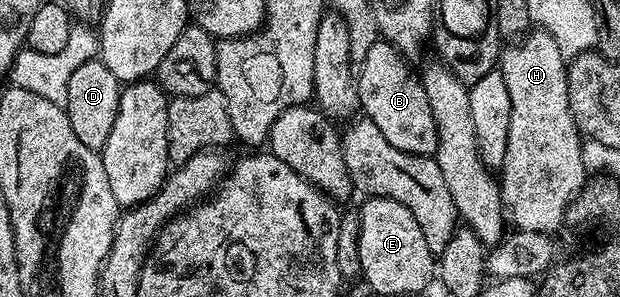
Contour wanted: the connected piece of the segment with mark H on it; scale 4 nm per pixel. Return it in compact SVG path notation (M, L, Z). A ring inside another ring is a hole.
M536 27L527 35L519 38L515 43L509 44L507 48L501 52L498 62L498 68L502 79L506 79L506 91L510 91L510 139L506 141L506 159L502 166L502 174L499 178L500 197L504 200L506 217L509 222L512 221L517 230L525 229L526 231L538 231L539 233L557 232L556 228L560 224L565 224L568 216L568 205L573 199L580 194L580 188L583 187L586 180L586 168L581 153L582 134L580 128L576 125L574 115L570 111L570 99L568 98L568 65L566 59L562 55L562 51L558 51L558 43L554 43L554 39L542 28Z

